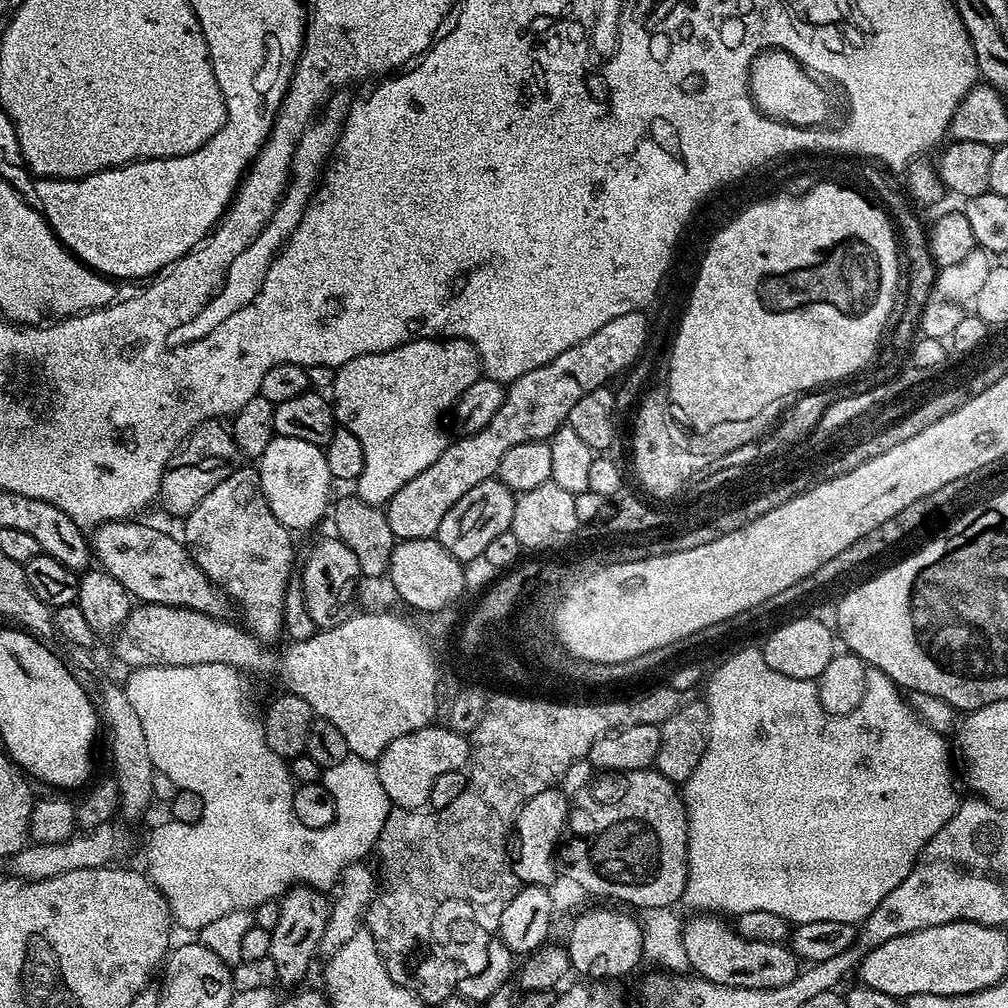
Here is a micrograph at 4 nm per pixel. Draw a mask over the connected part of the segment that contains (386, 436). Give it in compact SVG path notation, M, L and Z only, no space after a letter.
M417 338L408 340L405 344L399 344L397 348L391 348L378 354L366 354L365 356L354 358L350 362L343 364L341 368L336 369L336 377L330 389L332 413L335 414L336 423L339 427L350 430L350 434L354 434L354 438L358 438L358 442L362 442L362 454L364 455L362 474L354 481L355 495L359 496L360 500L367 504L387 505L388 500L394 498L394 494L398 494L398 490L402 490L402 486L406 486L406 482L410 482L410 478L422 474L422 470L426 470L426 466L433 464L444 453L446 447L444 428L440 425L440 419L443 416L445 419L446 413L455 405L458 397L466 390L470 390L470 386L474 386L477 380L481 379L481 376L482 365L480 355L476 353L476 347L468 340L461 340L459 338Z

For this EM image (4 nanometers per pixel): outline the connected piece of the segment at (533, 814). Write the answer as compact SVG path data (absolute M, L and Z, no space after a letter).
M560 786L542 790L542 794L534 794L534 798L530 798L526 806L522 806L514 829L514 859L512 861L512 869L520 879L521 885L548 886L551 885L552 879L557 879L556 853L564 830L568 826L569 807L569 793Z

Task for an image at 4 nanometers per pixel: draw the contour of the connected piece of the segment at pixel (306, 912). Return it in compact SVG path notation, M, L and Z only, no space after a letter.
M296 885L281 899L278 923L271 933L268 955L275 964L277 981L292 986L302 981L313 962L316 952L323 945L325 930L331 916L331 901L319 889Z

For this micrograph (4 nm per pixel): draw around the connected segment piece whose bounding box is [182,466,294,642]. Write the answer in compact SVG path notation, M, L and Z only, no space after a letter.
M243 466L237 467L225 480L218 482L218 486L214 486L214 490L210 490L210 494L206 494L206 498L202 498L202 502L198 502L198 506L194 506L192 513L183 517L182 524L184 524L184 536L182 535L182 540L188 552L194 558L197 566L206 574L206 578L210 578L217 588L221 588L228 595L229 601L234 602L235 607L236 604L240 607L240 612L244 615L244 620L242 619L243 627L261 642L272 642L268 640L274 639L278 634L281 635L284 632L284 593L290 587L290 581L288 579L291 576L293 579L294 576L294 568L292 572L292 540L290 538L292 536L290 535L289 529L285 528L282 522L271 512L270 506L263 496L259 471L252 469L251 472L250 469L243 468Z

